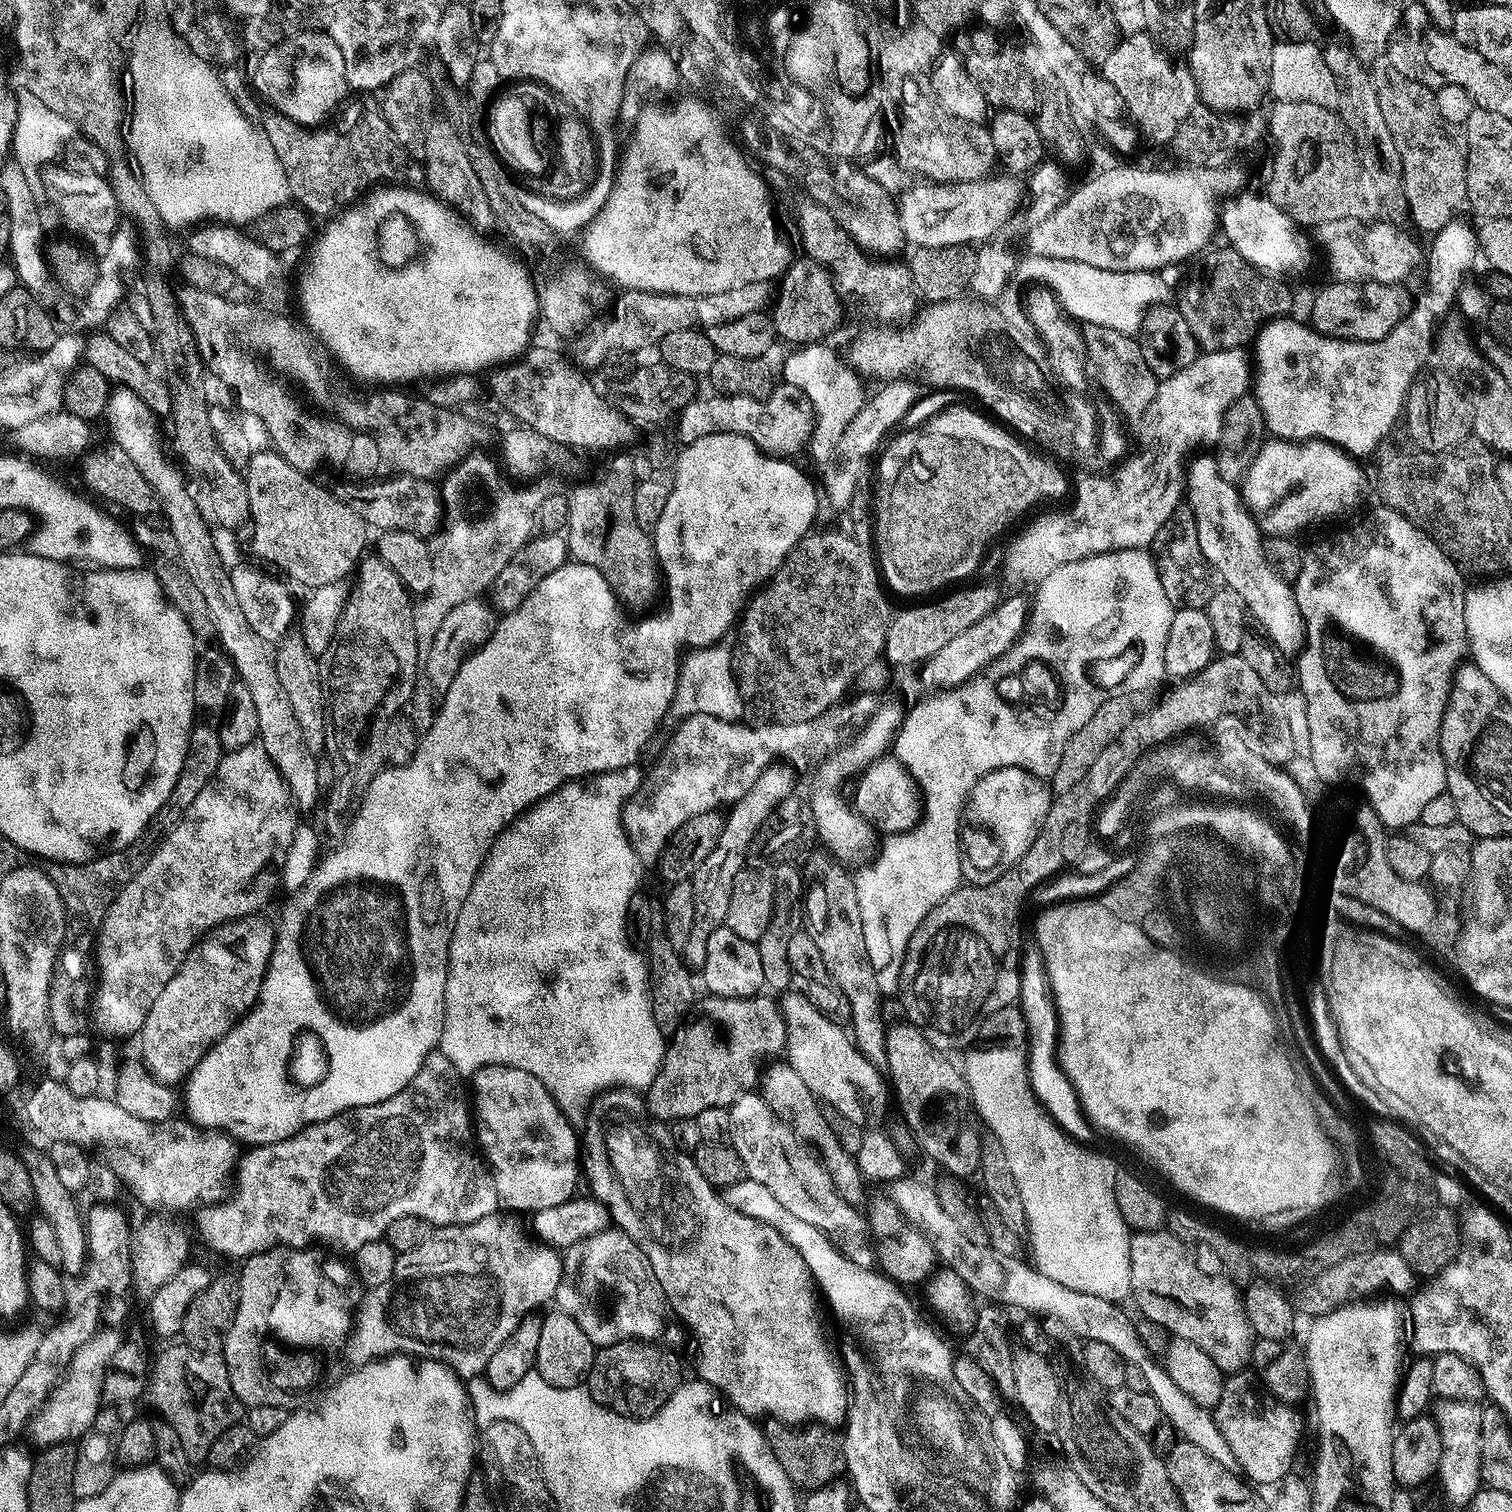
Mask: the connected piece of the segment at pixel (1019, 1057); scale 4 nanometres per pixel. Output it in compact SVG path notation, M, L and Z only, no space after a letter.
M980 1046L977 1052L969 1051L962 1063L962 1075L968 1083L972 1107L983 1127L998 1138L1018 1182L1022 1194L1026 1232L1032 1235L1032 1256L1035 1267L1048 1278L1082 1294L1094 1294L1115 1302L1129 1299L1130 1256L1126 1237L1129 1227L1122 1214L1116 1211L1114 1190L1108 1188L1108 1166L1102 1158L1094 1158L1087 1147L1061 1131L1059 1125L1044 1111L1028 1081L1028 1058L1019 1048Z

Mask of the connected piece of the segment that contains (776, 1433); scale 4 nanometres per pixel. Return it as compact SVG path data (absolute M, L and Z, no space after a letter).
M765 1419L762 1431L766 1441L767 1451L772 1451L774 1459L780 1463L780 1468L785 1477L791 1480L793 1485L800 1490L820 1488L837 1477L842 1468L842 1444L832 1433L831 1427L819 1422L808 1422L803 1426L797 1426L792 1422Z

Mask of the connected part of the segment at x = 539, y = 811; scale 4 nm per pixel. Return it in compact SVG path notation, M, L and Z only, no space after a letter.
M636 764L618 769L617 772L597 772L579 780L570 780L558 790L517 816L511 827L505 829L492 849L486 854L462 910L454 922L454 934L448 951L448 973L444 995L444 1025L438 1051L452 1063L457 1074L471 1074L482 1066L514 1066L526 1070L546 1086L556 1104L565 1110L579 1102L583 1096L592 1098L601 1090L625 1086L633 1090L646 1090L654 1082L663 1062L666 1036L658 1022L654 1022L652 1007L648 1001L648 965L645 957L631 948L627 930L628 907L638 895L640 884L640 855L632 849L624 829L624 804L635 796L644 784L645 769Z

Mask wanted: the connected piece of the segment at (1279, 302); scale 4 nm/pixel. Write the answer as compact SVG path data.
M1205 251L1195 261L1188 281L1180 288L1178 307L1186 326L1190 326L1190 334L1194 334L1197 349L1221 352L1244 348L1255 341L1257 332L1269 320L1289 315L1292 296L1258 275L1235 252L1212 251Z

